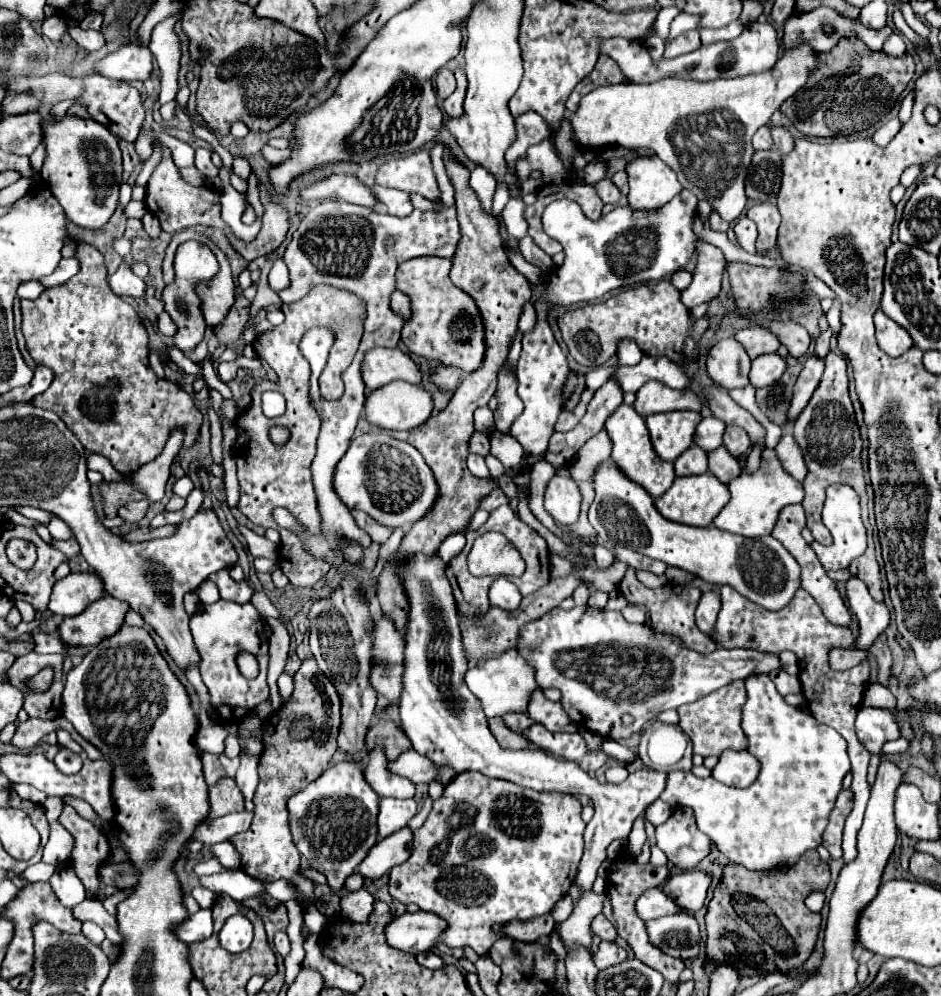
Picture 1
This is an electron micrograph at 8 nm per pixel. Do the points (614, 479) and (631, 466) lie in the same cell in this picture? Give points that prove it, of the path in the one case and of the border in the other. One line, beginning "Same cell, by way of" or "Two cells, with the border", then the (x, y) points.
Two cells, with the border (610, 458), (623, 472), (623, 475), (626, 475), (633, 483), (638, 483), (654, 498)

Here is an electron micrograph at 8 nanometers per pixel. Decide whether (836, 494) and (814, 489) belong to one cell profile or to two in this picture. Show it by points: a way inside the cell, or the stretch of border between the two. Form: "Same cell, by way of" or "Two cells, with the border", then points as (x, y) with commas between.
Two cells, with the border (831, 534), (822, 522), (822, 508), (824, 498), (826, 498), (826, 490), (834, 484), (847, 484), (854, 489)

